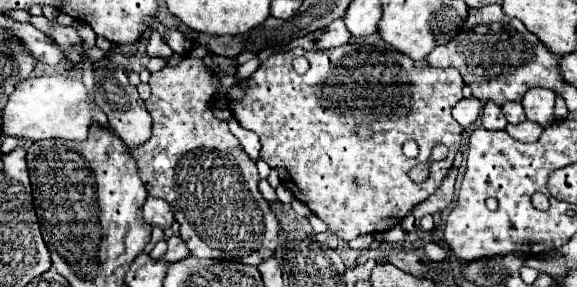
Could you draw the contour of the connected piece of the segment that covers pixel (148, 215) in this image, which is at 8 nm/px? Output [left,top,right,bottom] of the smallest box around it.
[142,196,174,230]

